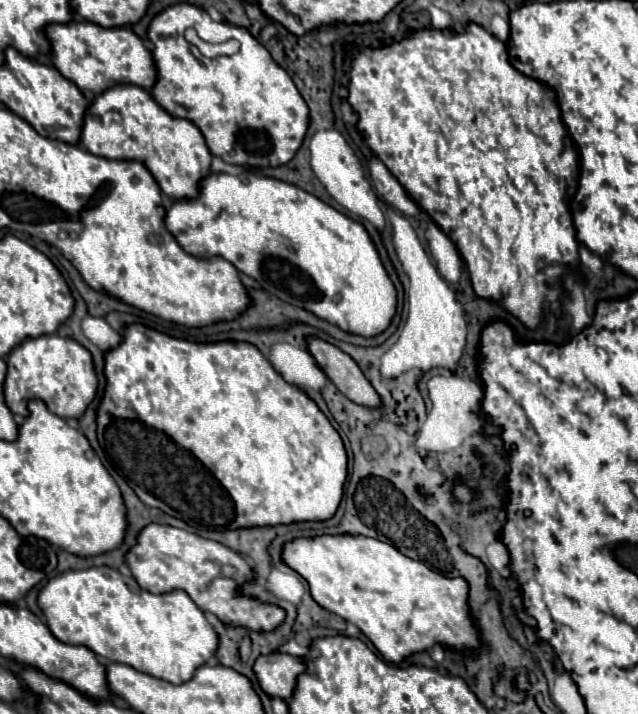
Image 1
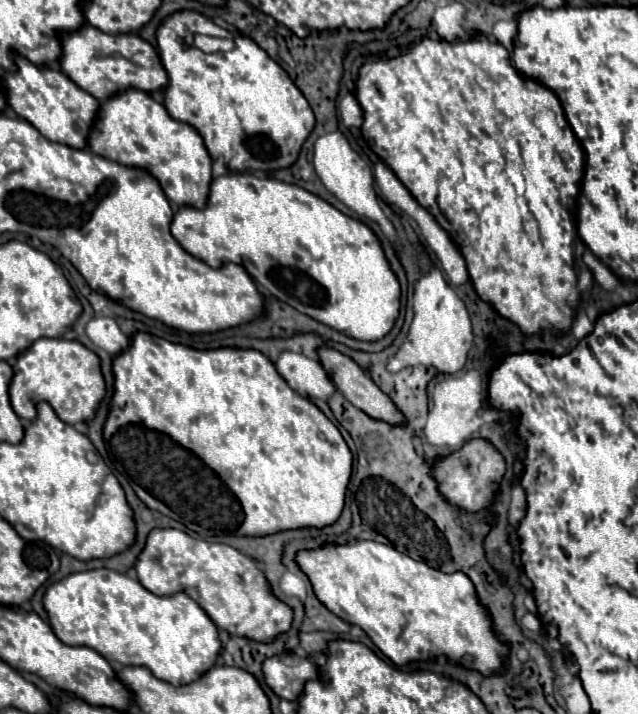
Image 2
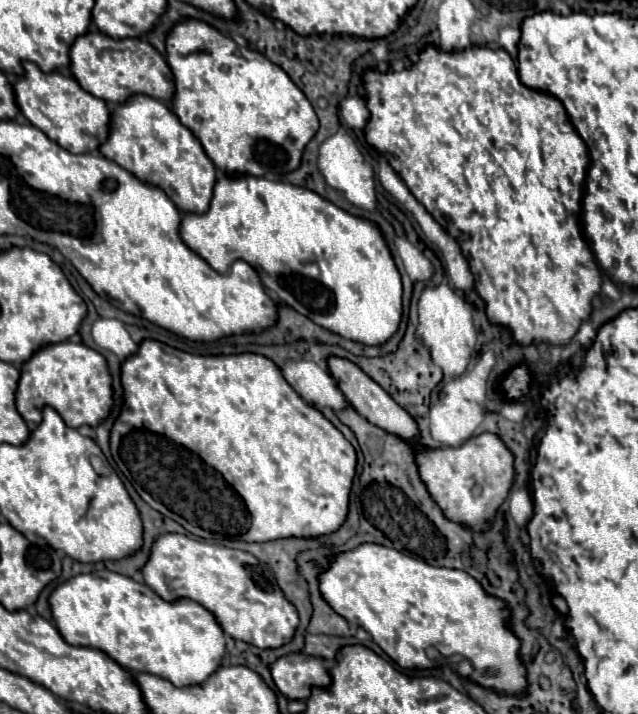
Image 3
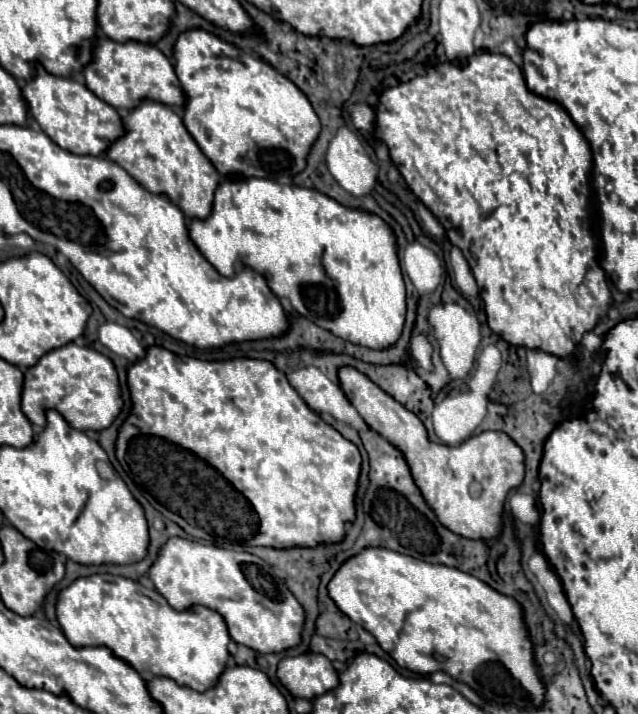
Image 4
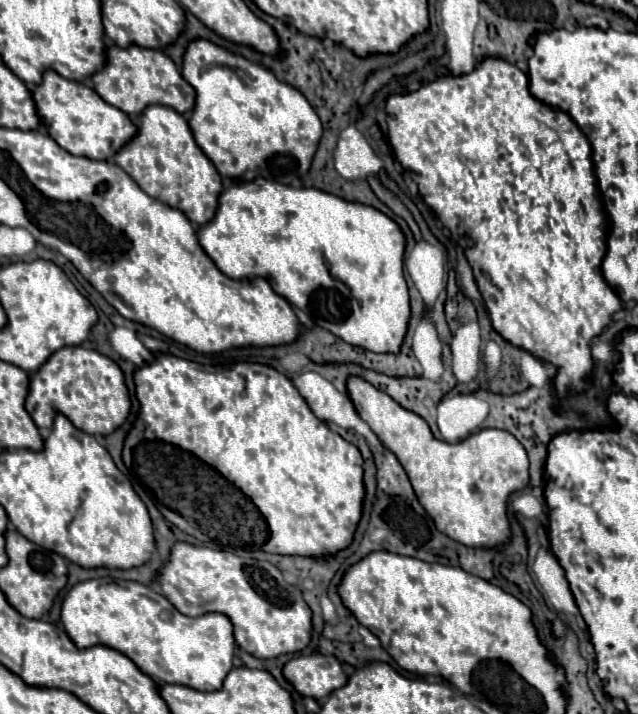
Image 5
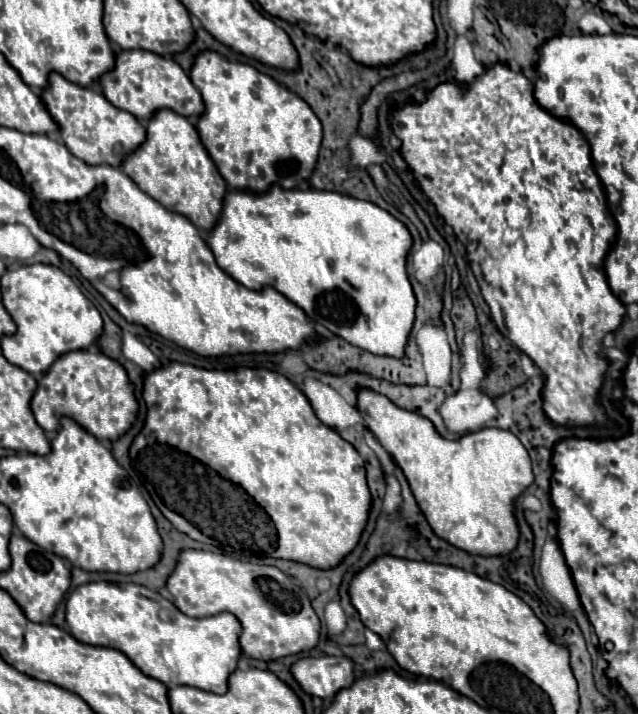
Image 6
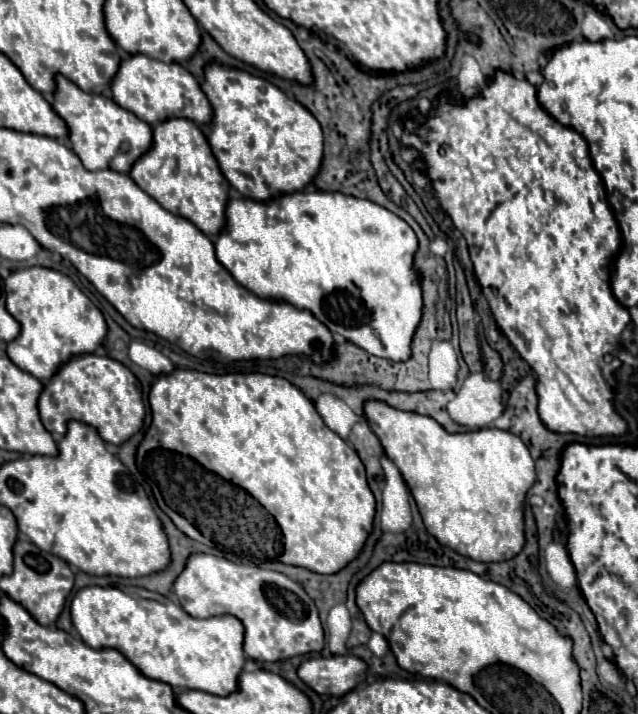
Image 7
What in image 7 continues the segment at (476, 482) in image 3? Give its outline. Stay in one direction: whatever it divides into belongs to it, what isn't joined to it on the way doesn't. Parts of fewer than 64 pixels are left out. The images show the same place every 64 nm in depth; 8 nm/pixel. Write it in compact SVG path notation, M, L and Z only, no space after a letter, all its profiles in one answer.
M366 400L364 418L398 466L428 532L440 544L480 562L508 560L522 550L522 504L536 474L534 460L518 436L498 428L448 434L436 420L390 408L382 400Z

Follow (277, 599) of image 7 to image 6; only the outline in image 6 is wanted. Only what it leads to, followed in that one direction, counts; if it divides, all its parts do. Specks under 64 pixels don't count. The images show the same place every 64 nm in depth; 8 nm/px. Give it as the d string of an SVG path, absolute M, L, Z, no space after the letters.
M180 550L176 568L170 574L166 582L168 592L174 596L174 604L180 612L186 616L194 618L204 618L204 616L214 616L220 612L230 612L238 618L242 624L242 634L240 634L240 646L242 652L248 654L250 658L256 660L276 660L282 656L298 654L312 650L318 644L318 634L320 634L320 620L316 612L310 606L310 600L306 598L304 590L298 588L288 580L284 572L280 572L276 566L264 566L264 564L254 564L254 562L244 562L236 560L228 554L216 554L210 550Z

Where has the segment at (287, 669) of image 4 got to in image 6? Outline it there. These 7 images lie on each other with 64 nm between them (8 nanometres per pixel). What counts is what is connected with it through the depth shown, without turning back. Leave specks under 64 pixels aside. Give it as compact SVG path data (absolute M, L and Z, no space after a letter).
M308 656L308 658L300 658L292 664L290 672L306 694L318 696L318 698L332 698L338 690L348 688L354 682L352 662L346 656L316 656L316 658Z

